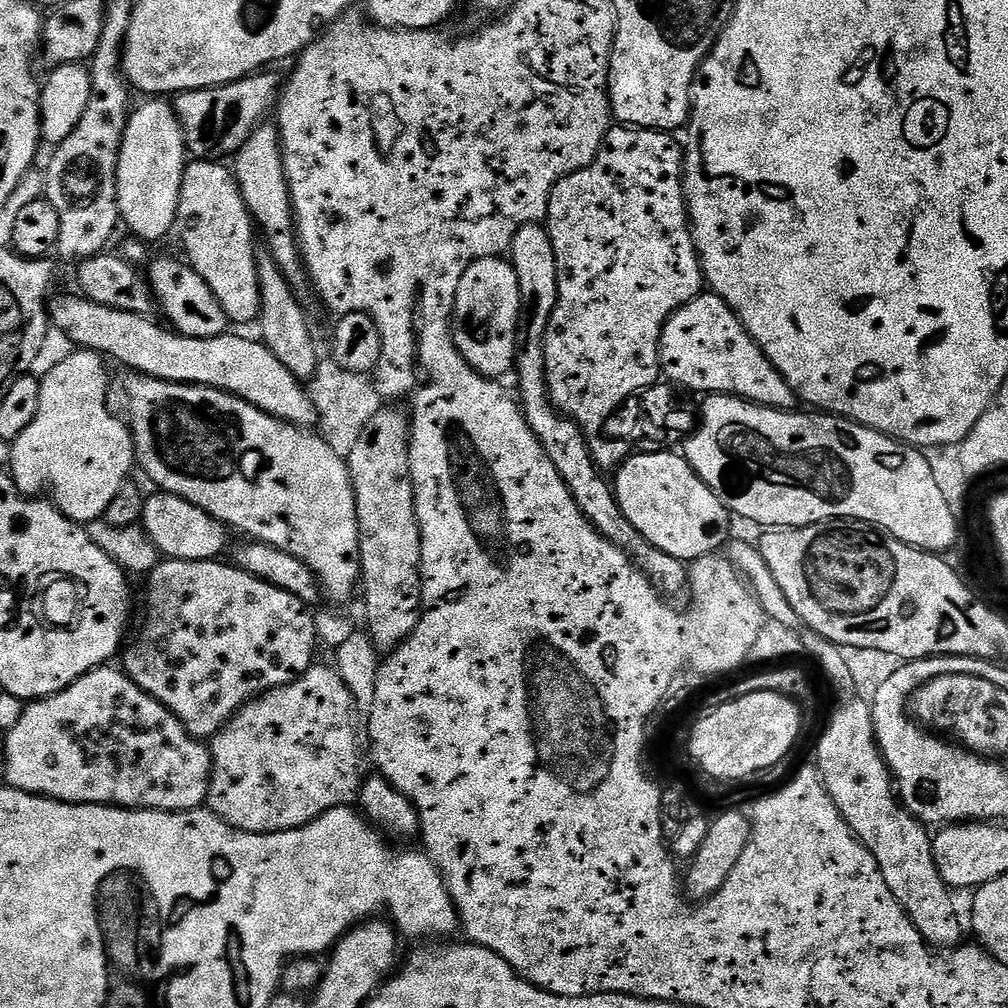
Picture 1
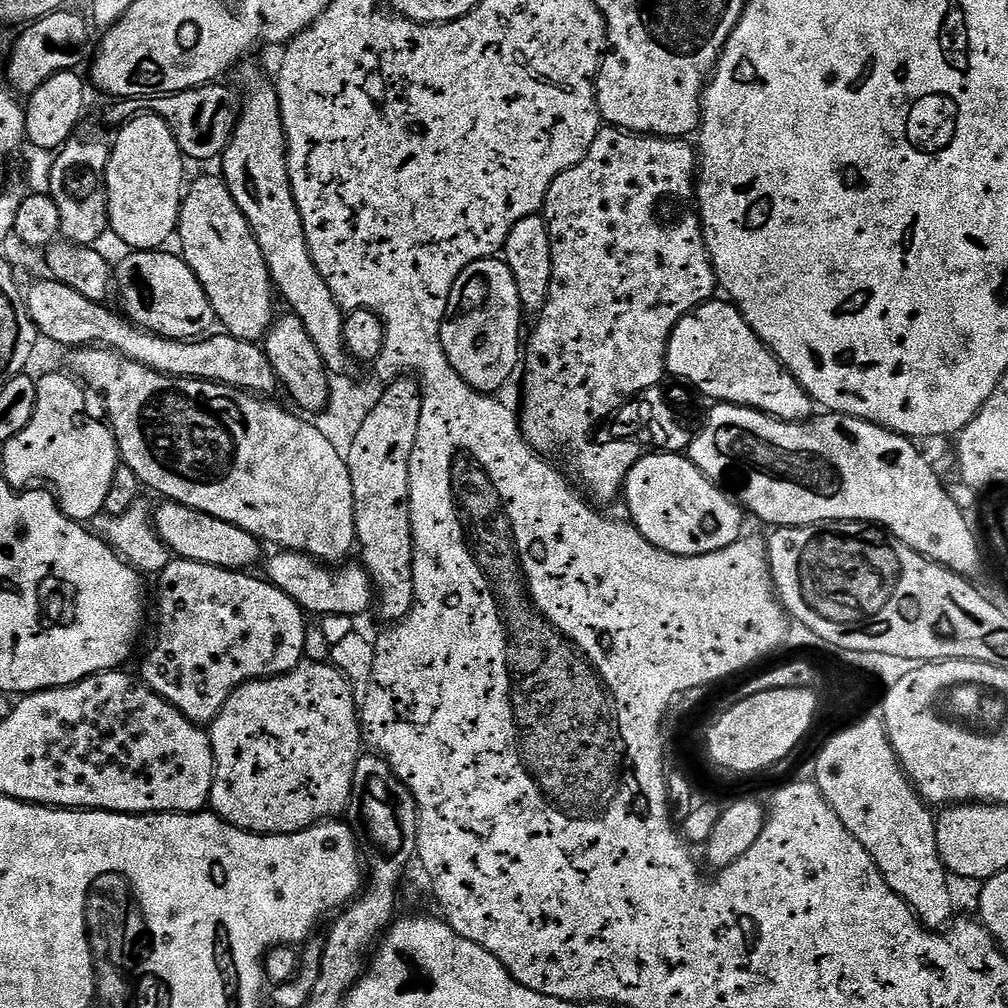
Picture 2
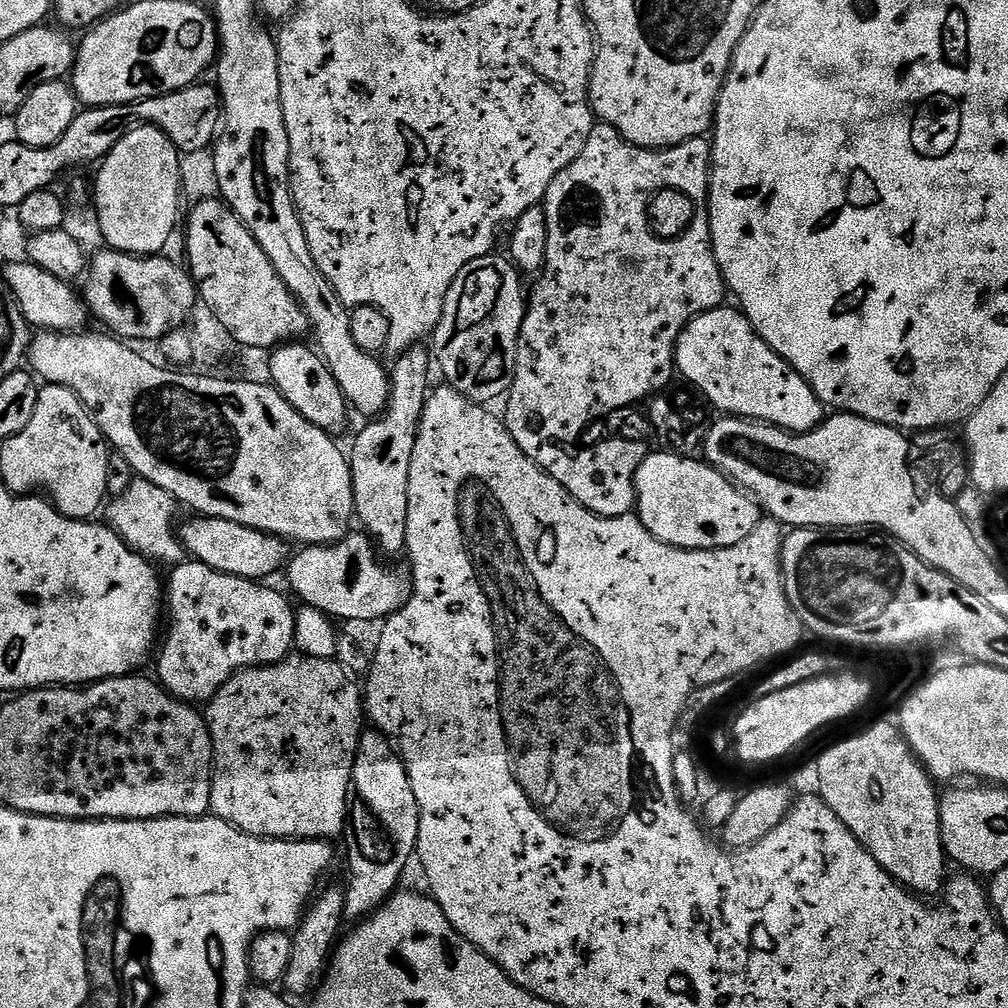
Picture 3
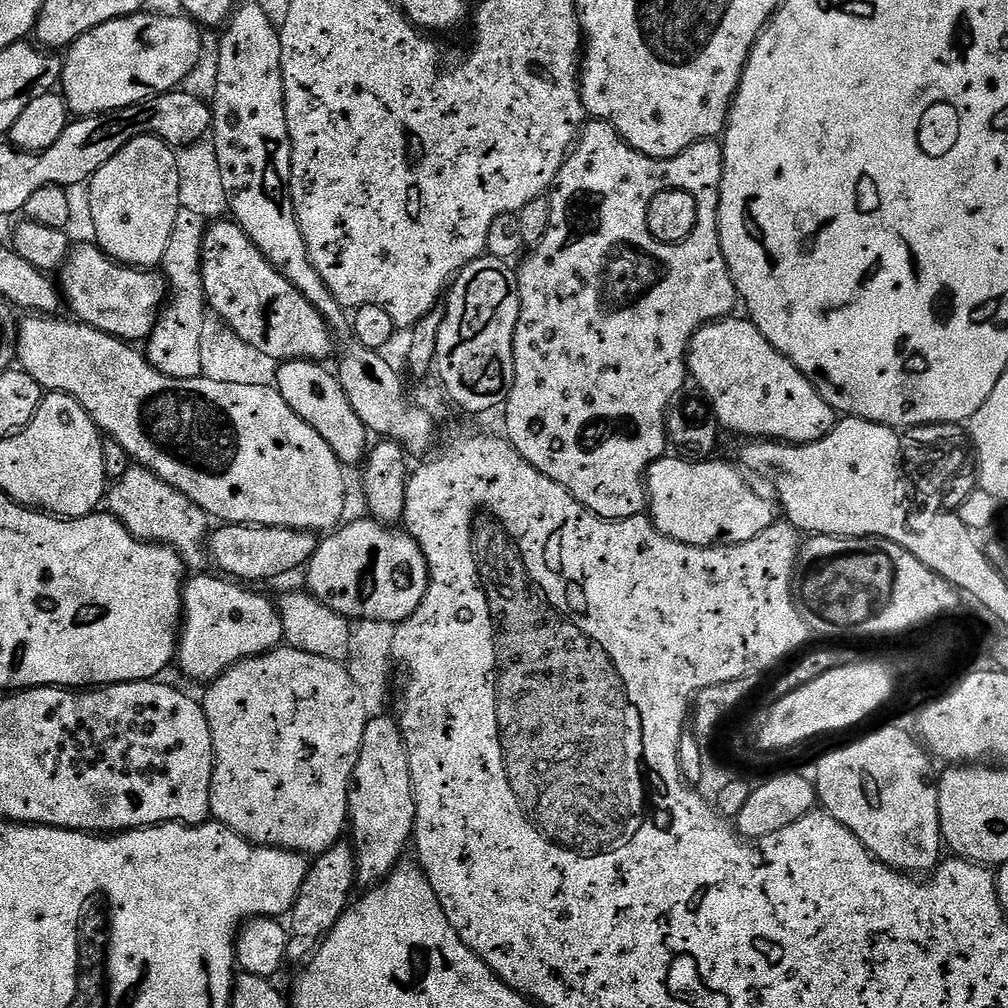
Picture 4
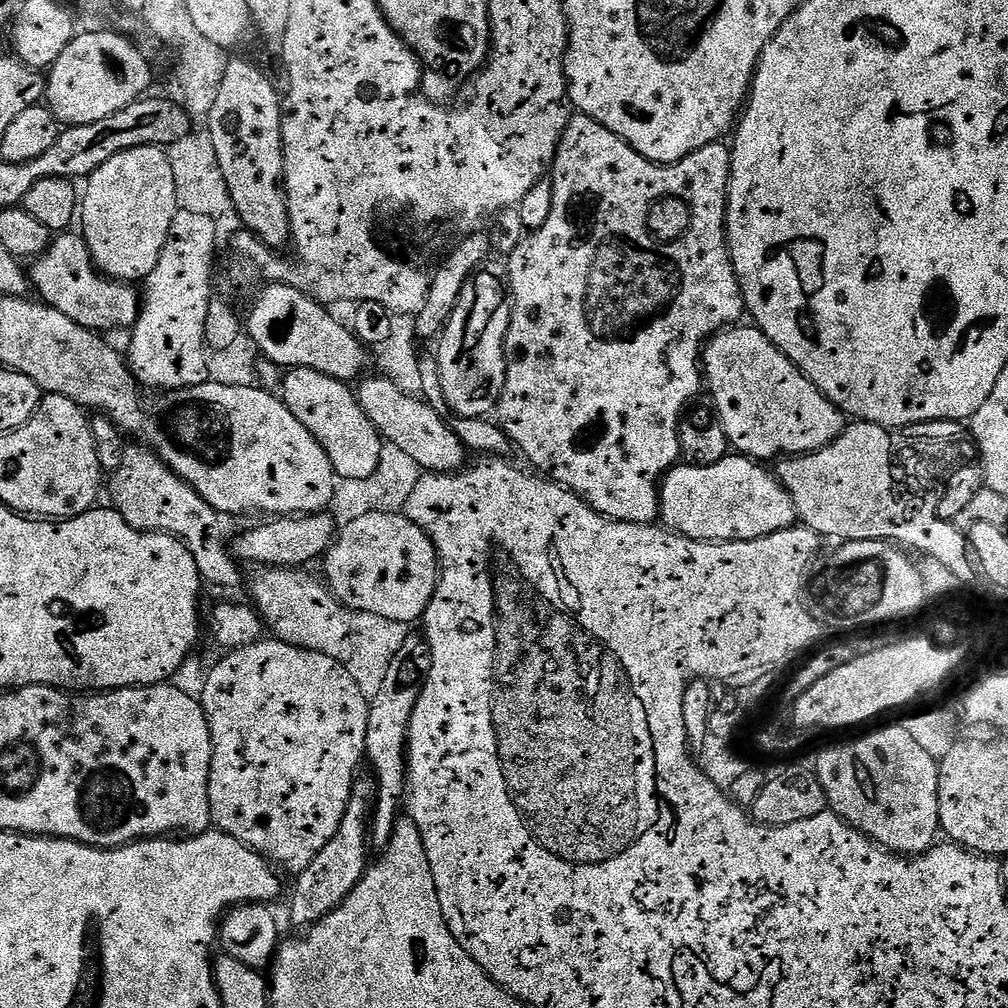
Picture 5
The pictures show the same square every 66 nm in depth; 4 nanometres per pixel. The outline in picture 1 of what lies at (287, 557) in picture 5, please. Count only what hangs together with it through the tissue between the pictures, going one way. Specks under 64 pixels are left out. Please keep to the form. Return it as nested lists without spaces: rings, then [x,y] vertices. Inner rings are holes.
[[[159,490],[153,491],[153,496],[149,495],[144,501],[144,514],[142,517],[142,527],[145,534],[154,542],[157,553],[161,557],[169,560],[214,560],[223,557],[229,547],[229,529],[220,521],[215,520],[210,514],[206,514],[198,506],[186,502],[169,492]]]

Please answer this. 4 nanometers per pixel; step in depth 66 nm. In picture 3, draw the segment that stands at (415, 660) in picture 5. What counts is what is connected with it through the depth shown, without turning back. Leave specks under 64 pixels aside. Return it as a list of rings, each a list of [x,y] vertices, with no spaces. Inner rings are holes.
[[[379,730],[361,731],[360,745],[356,751],[356,761],[352,767],[352,787],[350,792],[350,799],[348,801],[348,818],[346,821],[346,841],[348,840],[348,884],[344,888],[344,914],[349,921],[359,922],[368,916],[377,908],[381,908],[390,897],[392,893],[401,887],[400,879],[404,876],[404,871],[408,868],[408,863],[413,863],[416,855],[416,843],[418,842],[418,830],[420,829],[420,811],[418,810],[418,798],[414,798],[414,790],[410,786],[410,778],[406,774],[406,766],[404,760],[399,754],[397,745],[393,743],[389,737],[385,736]]]

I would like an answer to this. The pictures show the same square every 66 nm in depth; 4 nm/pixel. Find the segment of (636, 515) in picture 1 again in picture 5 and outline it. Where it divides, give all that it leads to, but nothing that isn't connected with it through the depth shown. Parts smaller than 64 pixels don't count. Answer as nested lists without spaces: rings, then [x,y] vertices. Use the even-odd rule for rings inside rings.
[[[730,454],[722,462],[714,462],[714,466],[702,466],[701,468],[693,464],[677,463],[675,468],[671,468],[671,470],[664,475],[664,479],[660,485],[659,519],[662,521],[663,527],[675,532],[678,536],[689,536],[691,540],[710,540],[713,542],[723,542],[726,540],[757,540],[763,536],[774,534],[778,530],[786,530],[787,528],[793,527],[798,520],[794,502],[790,498],[790,494],[787,490],[780,485],[775,475],[773,475],[769,469],[767,472],[764,468],[767,467],[765,467],[763,463],[739,454]]]

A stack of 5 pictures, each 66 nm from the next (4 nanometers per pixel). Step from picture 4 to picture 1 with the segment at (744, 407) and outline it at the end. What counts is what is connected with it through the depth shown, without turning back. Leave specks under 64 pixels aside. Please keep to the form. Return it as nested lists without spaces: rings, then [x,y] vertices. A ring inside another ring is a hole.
[[[715,294],[695,296],[666,321],[660,335],[660,371],[665,381],[692,394],[739,396],[751,404],[785,410],[791,409],[795,405],[792,403],[798,400],[786,378],[778,374],[754,338],[750,338],[734,310]]]

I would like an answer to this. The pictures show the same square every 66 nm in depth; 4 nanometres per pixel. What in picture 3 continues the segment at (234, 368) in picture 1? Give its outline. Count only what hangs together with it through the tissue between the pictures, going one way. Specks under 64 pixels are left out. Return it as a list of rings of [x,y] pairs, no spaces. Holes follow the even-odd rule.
[[[31,262],[5,264],[3,283],[7,284],[14,294],[22,314],[33,329],[75,334],[87,325],[84,323],[89,323],[88,306],[84,303],[81,293],[77,289],[76,292],[72,289],[75,287],[69,281],[54,278],[54,274],[46,274],[46,270],[42,270],[37,264]]]

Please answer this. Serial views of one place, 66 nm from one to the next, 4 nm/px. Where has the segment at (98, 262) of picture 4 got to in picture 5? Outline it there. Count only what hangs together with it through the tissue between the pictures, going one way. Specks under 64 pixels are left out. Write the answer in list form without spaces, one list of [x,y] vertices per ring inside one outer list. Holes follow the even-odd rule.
[[[79,231],[59,233],[48,249],[35,257],[31,264],[30,284],[34,292],[36,288],[35,295],[58,310],[58,314],[66,314],[70,322],[78,322],[78,326],[90,328],[97,334],[108,334],[111,328],[131,329],[139,318],[141,293],[131,283],[104,275],[96,267],[87,242]]]

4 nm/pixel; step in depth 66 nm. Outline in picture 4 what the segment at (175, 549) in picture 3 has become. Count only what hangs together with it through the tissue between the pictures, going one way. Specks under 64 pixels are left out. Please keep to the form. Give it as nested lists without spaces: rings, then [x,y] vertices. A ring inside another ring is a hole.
[[[130,466],[120,480],[115,481],[106,492],[106,508],[113,516],[134,534],[134,538],[145,540],[147,544],[165,544],[176,549],[185,565],[192,570],[204,570],[209,567],[208,538],[210,535],[210,517],[197,504],[192,504],[174,486],[162,482],[150,470],[139,466]]]

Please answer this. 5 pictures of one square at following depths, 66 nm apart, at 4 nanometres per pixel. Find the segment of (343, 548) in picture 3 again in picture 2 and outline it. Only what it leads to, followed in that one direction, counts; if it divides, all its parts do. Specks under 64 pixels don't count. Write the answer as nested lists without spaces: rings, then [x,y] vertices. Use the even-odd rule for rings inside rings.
[[[280,550],[268,560],[268,573],[266,579],[278,590],[282,590],[298,607],[304,609],[305,613],[312,614],[317,612],[320,616],[360,616],[369,607],[374,604],[374,589],[372,586],[372,577],[364,569],[363,563],[344,562],[339,566],[329,566],[304,552],[289,552]]]

